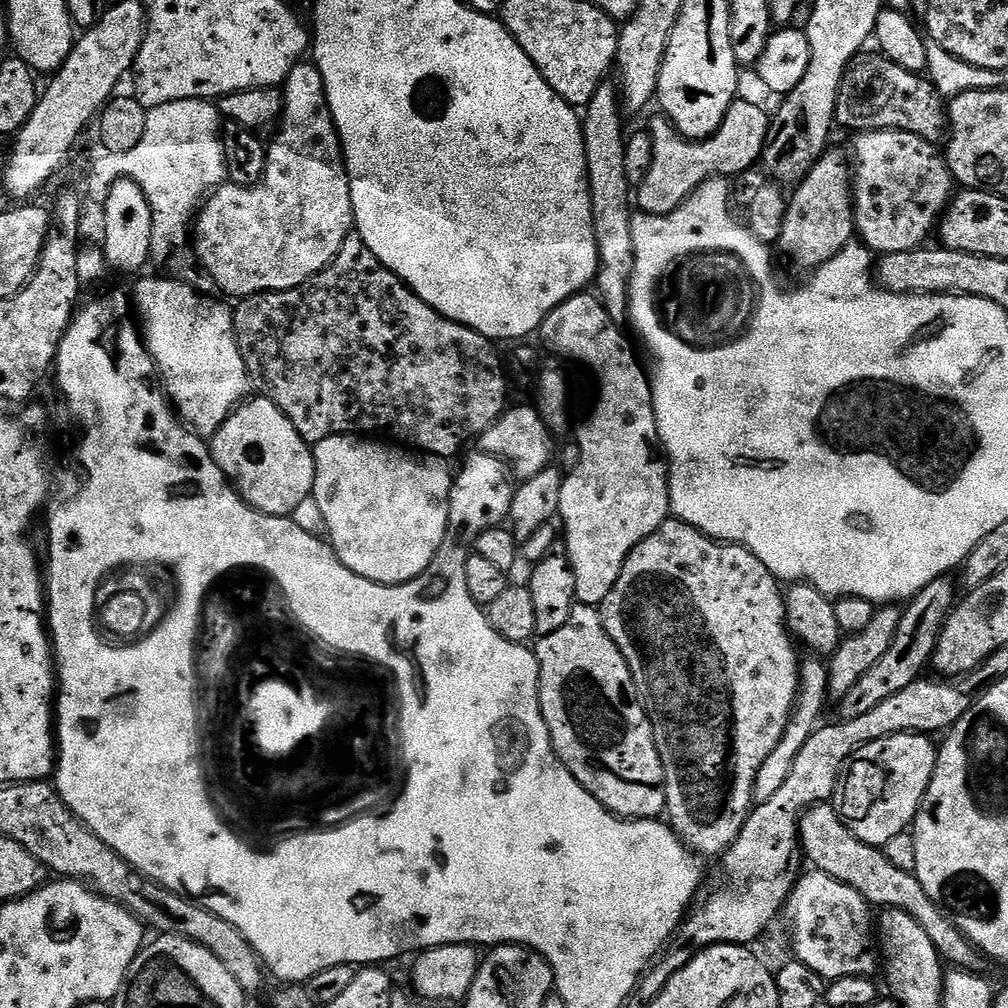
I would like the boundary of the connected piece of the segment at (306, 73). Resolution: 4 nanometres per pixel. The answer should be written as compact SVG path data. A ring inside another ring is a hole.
M301 62L290 70L290 74L282 85L284 94L284 113L280 116L280 122L267 145L268 157L266 158L266 170L264 176L252 188L247 188L241 184L225 182L204 201L194 220L194 248L196 244L196 256L200 259L200 264L205 273L211 276L212 283L217 289L221 288L228 296L243 298L245 296L257 296L259 292L281 292L290 290L294 286L302 286L314 274L318 274L326 267L330 261L342 250L342 242L353 235L354 217L352 215L352 191L348 181L348 166L344 162L344 148L340 144L340 135L336 129L334 118L330 114L330 106L326 98L326 86L322 82L322 74L316 69L315 63Z

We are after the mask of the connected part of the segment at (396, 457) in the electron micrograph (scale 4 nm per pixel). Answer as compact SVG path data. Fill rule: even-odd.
M360 434L326 438L315 444L314 455L316 457L316 477L314 478L311 499L318 502L318 510L322 510L322 515L326 517L327 539L330 541L330 547L336 553L340 563L346 565L354 574L379 584L404 584L431 569L432 562L436 559L440 549L444 547L444 538L448 534L448 495L452 489L454 472L453 469L450 470L444 465L447 463L443 459L421 454L419 451L409 450L407 447L397 446L392 442L365 438Z

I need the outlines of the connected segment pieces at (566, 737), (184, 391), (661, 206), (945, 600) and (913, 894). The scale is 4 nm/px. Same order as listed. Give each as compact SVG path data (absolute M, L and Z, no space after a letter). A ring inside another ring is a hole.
M577 603L566 626L554 630L554 634L540 636L535 641L534 651L540 671L542 718L546 718L556 757L563 762L566 770L570 770L581 786L594 794L594 798L598 798L598 802L602 802L602 806L606 806L606 810L615 816L626 820L663 817L668 799L654 720L646 707L641 685L632 675L622 650L618 650L614 638L606 634L599 607Z
M148 276L137 282L134 308L140 311L138 320L142 325L142 339L148 345L148 353L156 362L163 387L181 421L197 436L212 437L222 422L226 422L228 415L249 399L254 388L246 362L238 350L236 331L232 325L233 309L208 296L199 296L190 285L180 280L167 280L164 276Z
M743 98L733 100L722 126L709 140L688 140L676 131L668 119L656 114L650 127L654 142L654 162L650 166L650 174L646 174L634 196L635 203L640 203L639 211L650 216L665 216L680 207L708 180L735 178L741 172L751 169L763 157L769 127L769 113L764 113L758 105Z
M939 576L930 586L926 586L918 595L907 601L903 609L898 634L894 634L894 642L886 654L877 662L867 674L839 701L840 720L853 720L886 702L886 698L894 698L906 686L921 679L924 667L929 667L932 655L936 653L936 643L940 631L944 628L944 621L957 603L956 588L951 584L948 576ZM908 608L908 609L907 609Z
M831 803L815 804L813 808L808 809L804 813L800 821L800 847L803 855L806 857L813 869L817 872L825 872L830 874L832 878L838 882L842 882L846 886L850 886L854 890L858 890L860 894L868 899L869 904L879 906L881 909L901 908L903 912L910 914L920 923L922 930L926 930L926 934L934 942L937 952L945 961L948 960L960 970L980 970L983 966L985 957L979 948L975 947L971 940L956 927L955 923L950 919L947 912L940 908L932 901L932 896L928 893L928 889L922 886L922 882L918 882L915 874L899 869L887 857L884 850L877 845L862 842L856 835L845 826L844 820L841 818L839 811Z

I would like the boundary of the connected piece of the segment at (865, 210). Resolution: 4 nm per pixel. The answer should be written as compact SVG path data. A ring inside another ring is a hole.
M893 128L862 132L855 139L850 156L854 161L855 235L859 243L880 256L925 247L929 243L928 235L937 231L940 218L947 212L958 188L947 155L918 134Z

